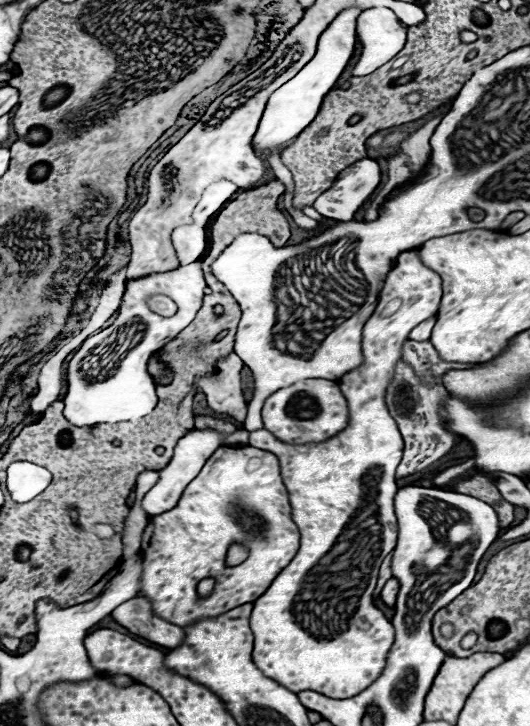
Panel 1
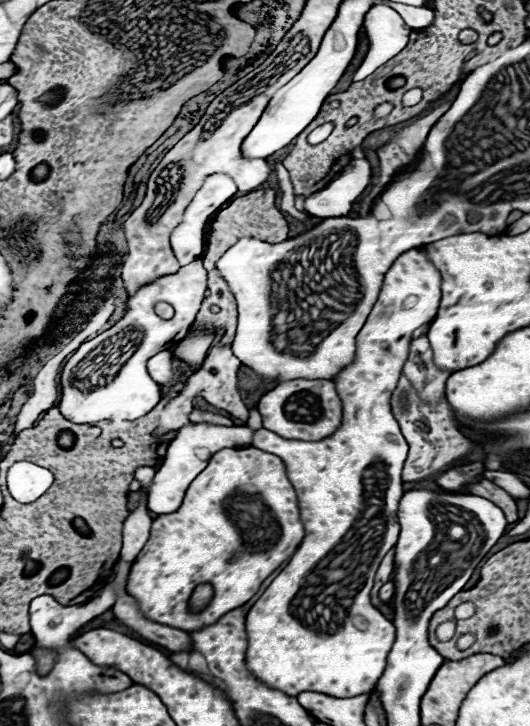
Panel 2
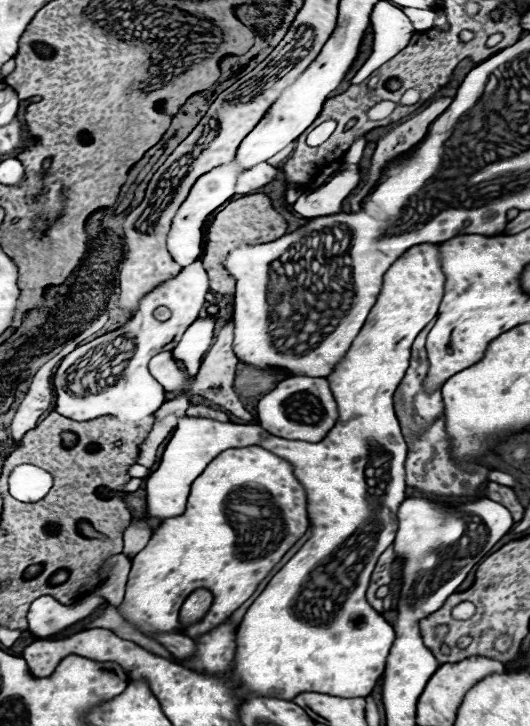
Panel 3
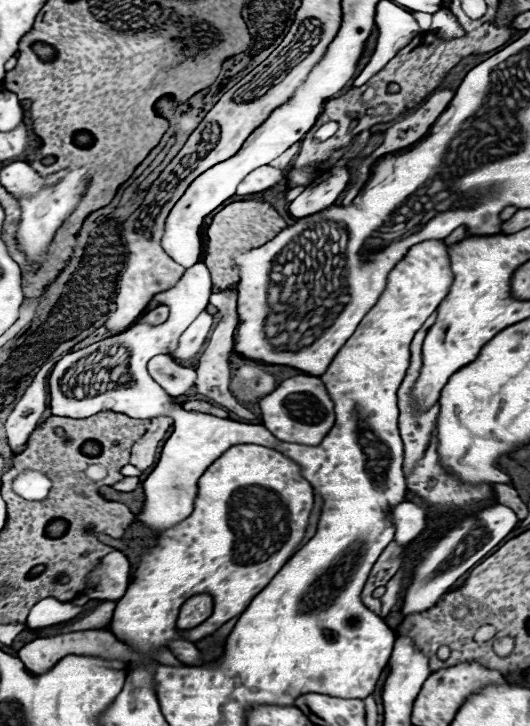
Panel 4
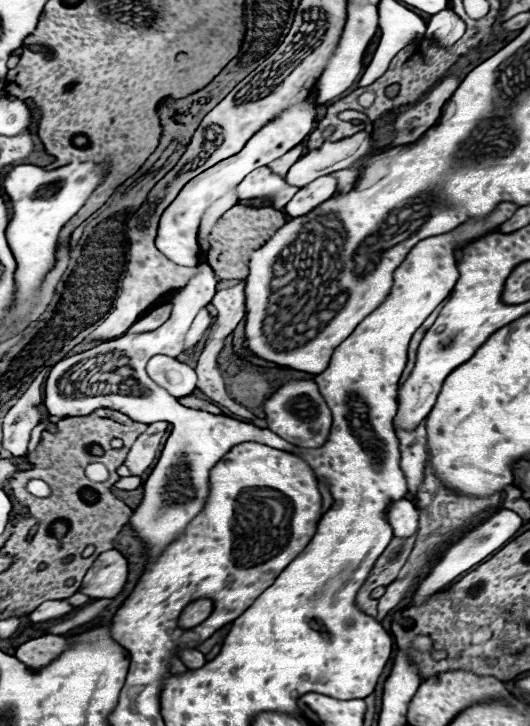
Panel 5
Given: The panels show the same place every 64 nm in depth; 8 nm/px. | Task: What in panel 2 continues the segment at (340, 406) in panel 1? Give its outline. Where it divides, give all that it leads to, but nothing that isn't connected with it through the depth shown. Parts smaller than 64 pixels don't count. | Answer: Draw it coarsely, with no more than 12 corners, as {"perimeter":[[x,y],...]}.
{"perimeter":[[300,378],[258,402],[264,428],[318,442],[342,424],[332,380]]}

